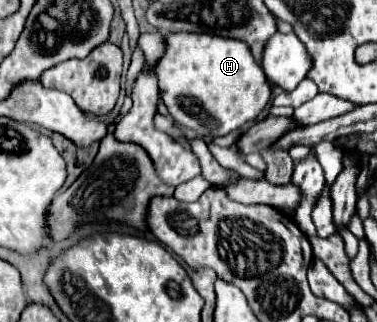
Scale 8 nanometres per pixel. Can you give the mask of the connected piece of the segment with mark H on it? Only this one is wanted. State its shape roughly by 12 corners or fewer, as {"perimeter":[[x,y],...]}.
{"perimeter":[[171,32],[161,100],[195,136],[225,136],[269,104],[245,42]]}

